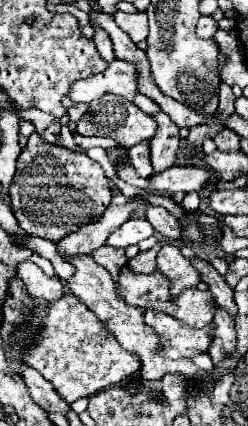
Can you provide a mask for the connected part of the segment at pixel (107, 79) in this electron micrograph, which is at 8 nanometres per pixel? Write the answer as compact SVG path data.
M113 61L103 73L75 81L67 97L73 103L89 103L105 93L121 95L133 101L133 97L137 95L135 69L131 69L131 65L127 65L125 61Z

